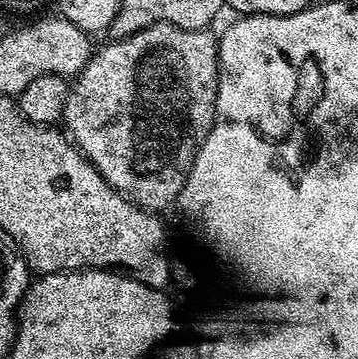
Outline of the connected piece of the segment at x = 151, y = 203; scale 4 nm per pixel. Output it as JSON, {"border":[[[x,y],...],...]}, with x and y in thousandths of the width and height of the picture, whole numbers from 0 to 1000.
{"border":[[[433,64],[422,75],[394,81],[369,97],[349,97],[324,106],[324,120],[310,120],[302,131],[288,131],[263,145],[254,167],[237,181],[237,192],[221,201],[215,217],[196,234],[187,256],[187,290],[176,306],[173,340],[187,343],[182,365],[204,390],[212,409],[229,421],[251,454],[282,482],[318,532],[332,532],[355,554],[369,554],[385,577],[405,577],[416,588],[453,591],[453,577],[466,577],[497,557],[506,526],[522,501],[520,479],[534,474],[536,435],[511,432],[511,298],[522,306],[522,365],[547,382],[575,376],[592,343],[601,340],[601,284],[606,281],[606,237],[612,234],[612,123],[603,100],[587,84],[564,86],[508,86],[500,75],[486,75],[469,64]]]}

